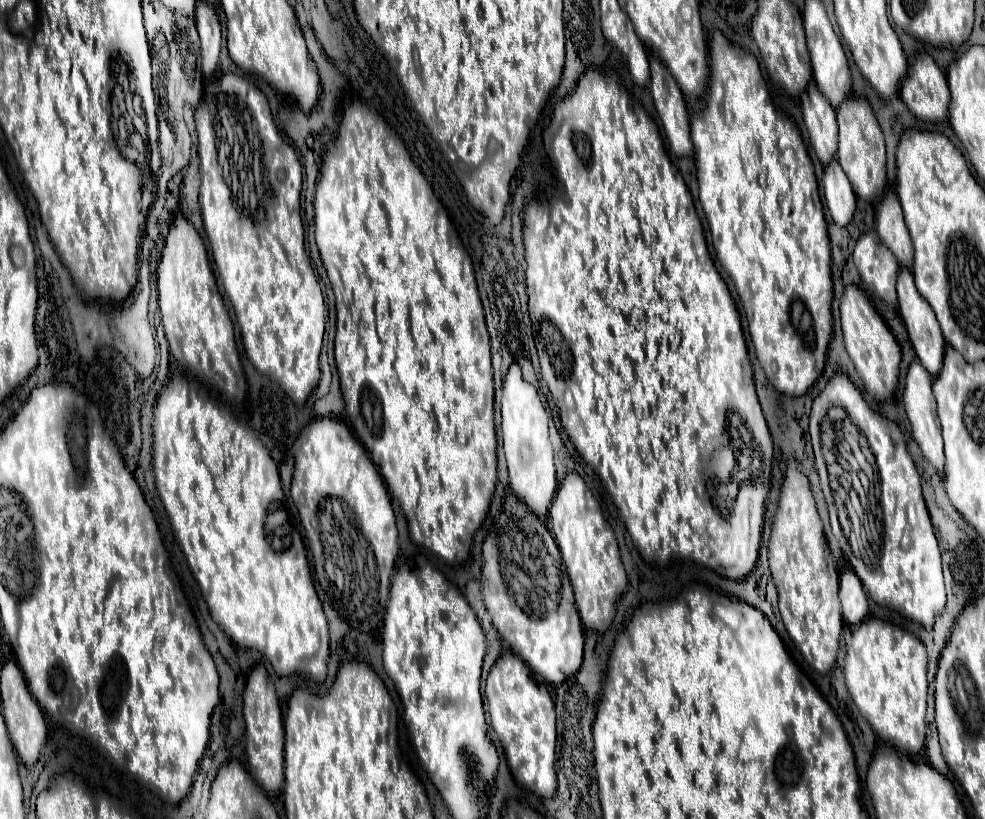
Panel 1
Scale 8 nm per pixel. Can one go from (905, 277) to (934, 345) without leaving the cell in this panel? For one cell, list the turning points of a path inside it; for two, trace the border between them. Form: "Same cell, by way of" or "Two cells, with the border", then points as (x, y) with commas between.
Same cell, by way of (917, 328)

